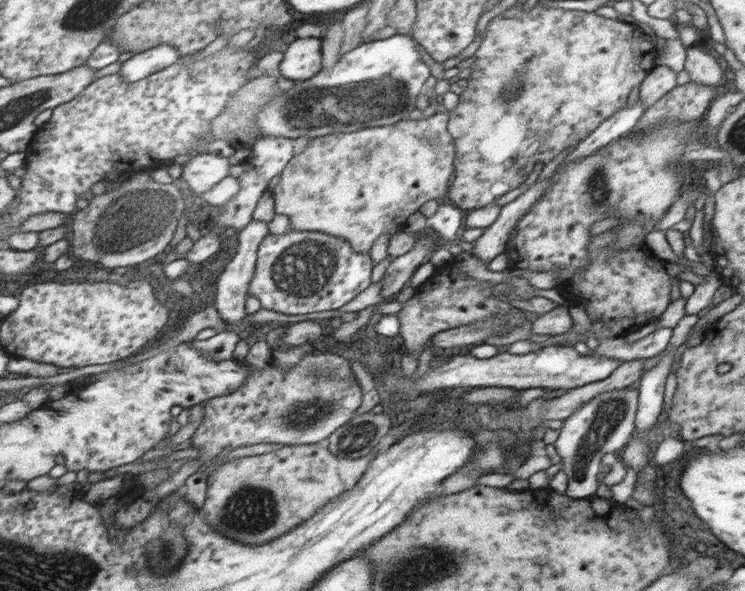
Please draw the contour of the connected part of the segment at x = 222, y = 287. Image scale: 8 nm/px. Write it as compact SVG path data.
M253 219L243 230L239 231L239 244L235 248L235 256L229 262L216 282L215 306L220 312L223 326L228 324L243 324L247 315L245 302L248 290L257 266L258 250L264 238L269 234L269 223Z

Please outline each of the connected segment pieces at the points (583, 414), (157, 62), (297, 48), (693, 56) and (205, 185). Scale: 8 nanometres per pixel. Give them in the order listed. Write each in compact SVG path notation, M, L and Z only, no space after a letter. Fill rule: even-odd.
M625 388L603 392L603 395L595 396L595 398L589 400L586 404L581 405L581 408L577 409L576 412L573 412L573 414L569 415L569 417L563 421L561 429L559 430L559 436L557 436L552 444L563 463L561 471L564 480L562 493L565 496L574 499L587 499L593 497L598 486L595 475L600 471L601 456L609 453L619 454L632 436L631 434L634 430L634 417L637 408L637 396L638 389L631 390Z
M157 46L155 49L137 53L123 62L119 71L126 81L135 82L177 63L181 52L175 46Z
M301 38L289 44L280 63L280 74L291 81L310 80L322 70L324 55L319 38Z
M689 47L685 50L684 71L690 82L703 86L715 87L721 80L721 68L715 58L698 48Z
M205 152L197 154L180 167L179 175L201 201L201 195L215 187L231 174L231 160L223 155Z

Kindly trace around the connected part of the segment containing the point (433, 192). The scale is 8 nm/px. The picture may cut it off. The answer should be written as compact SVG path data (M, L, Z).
M447 112L433 113L415 121L403 119L391 126L363 127L350 133L333 133L312 139L306 149L295 155L270 189L276 200L276 213L289 217L289 229L321 231L347 239L356 252L369 250L375 236L399 233L403 222L423 202L437 200L449 189L456 154L453 141L447 134Z

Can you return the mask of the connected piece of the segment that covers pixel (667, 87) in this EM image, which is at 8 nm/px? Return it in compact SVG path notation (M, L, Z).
M654 66L645 80L638 85L638 100L644 106L651 106L661 96L675 88L674 70L665 66Z

